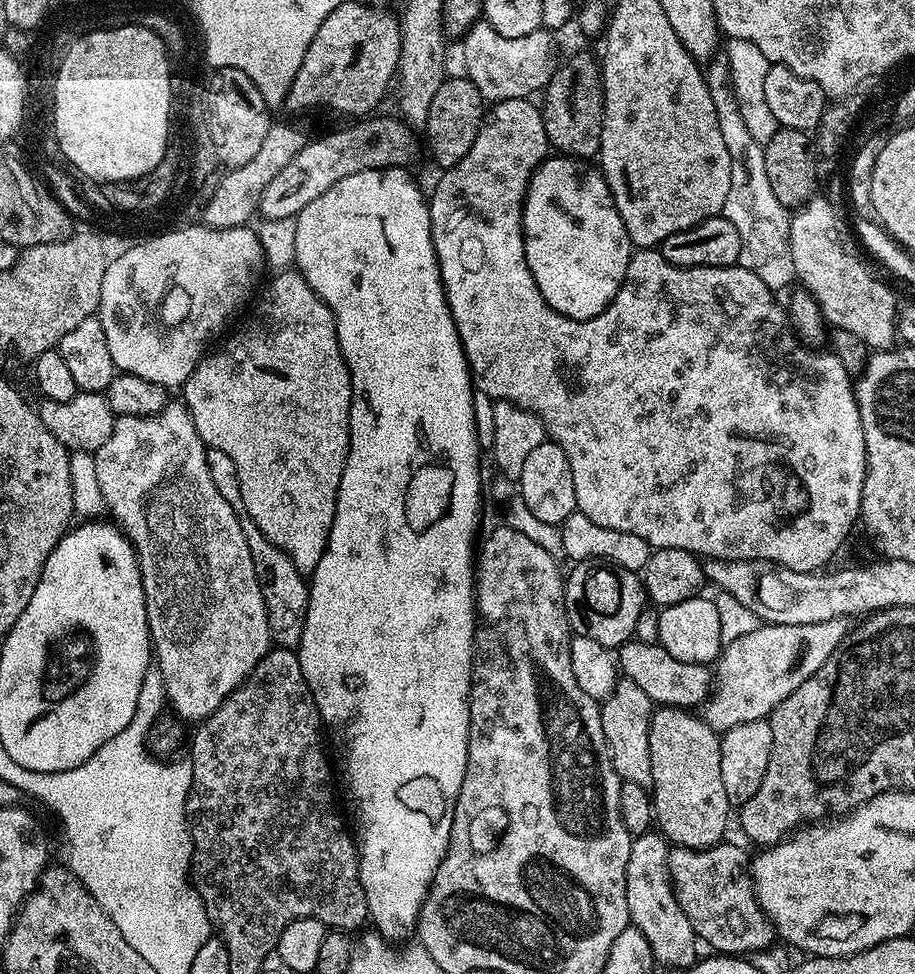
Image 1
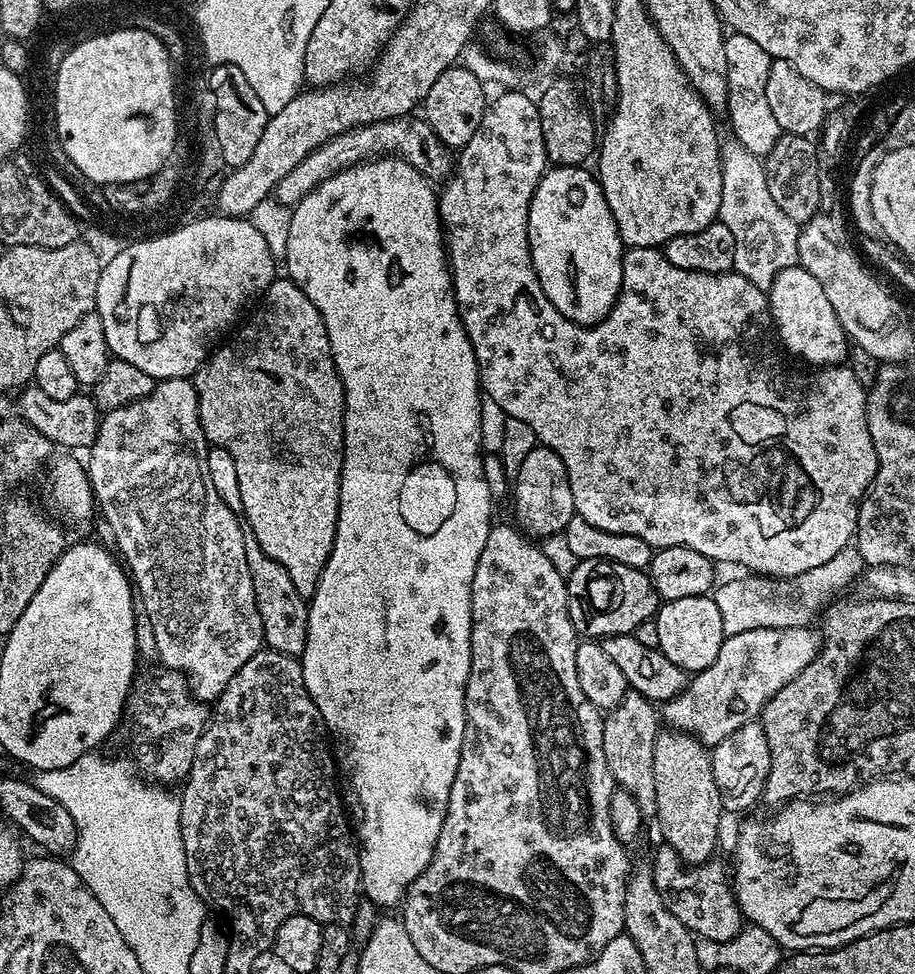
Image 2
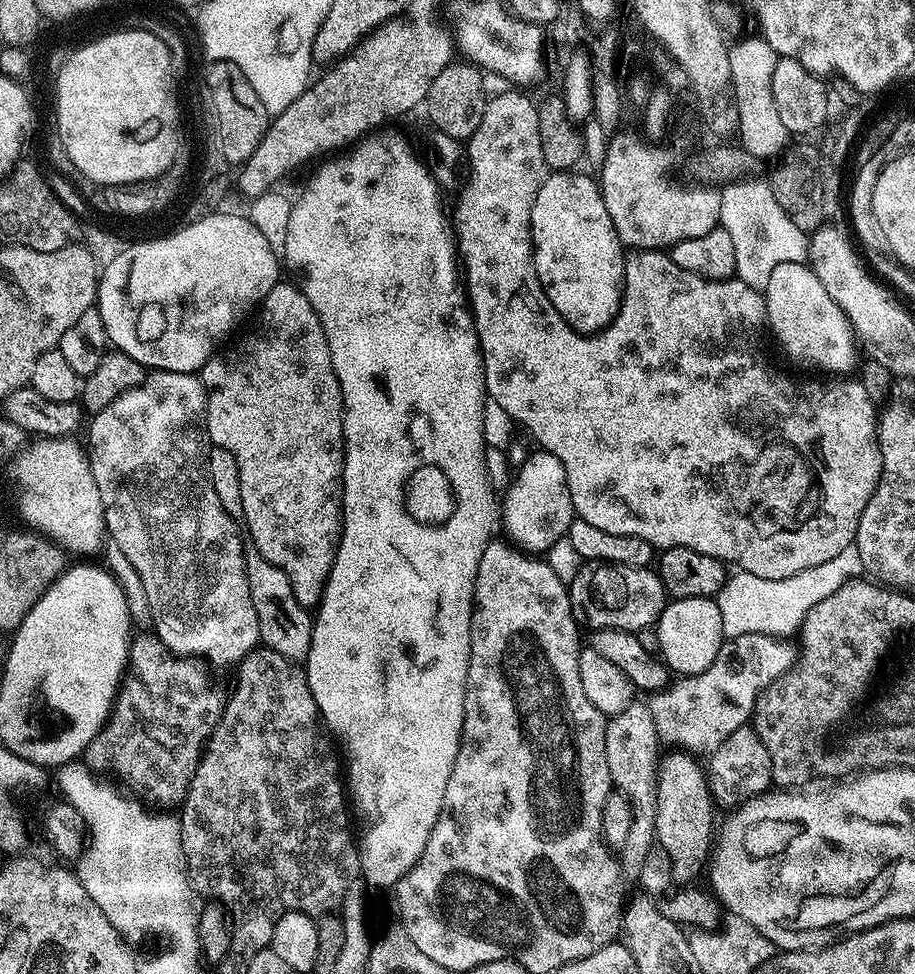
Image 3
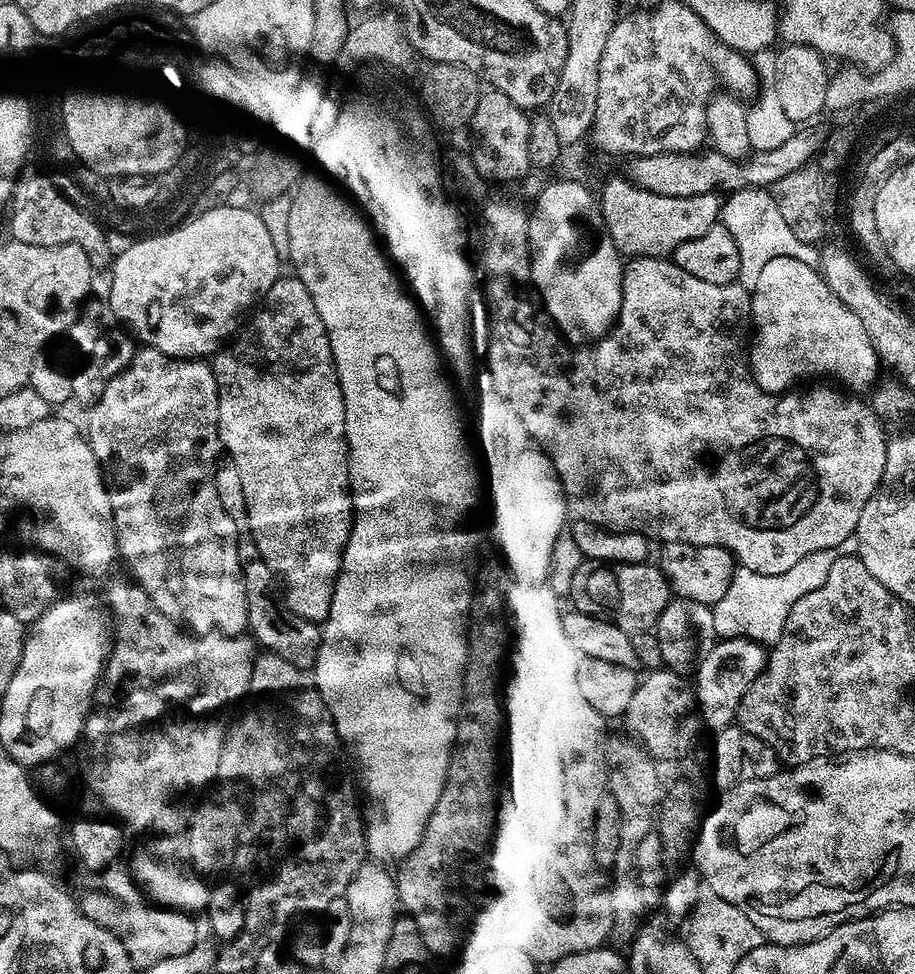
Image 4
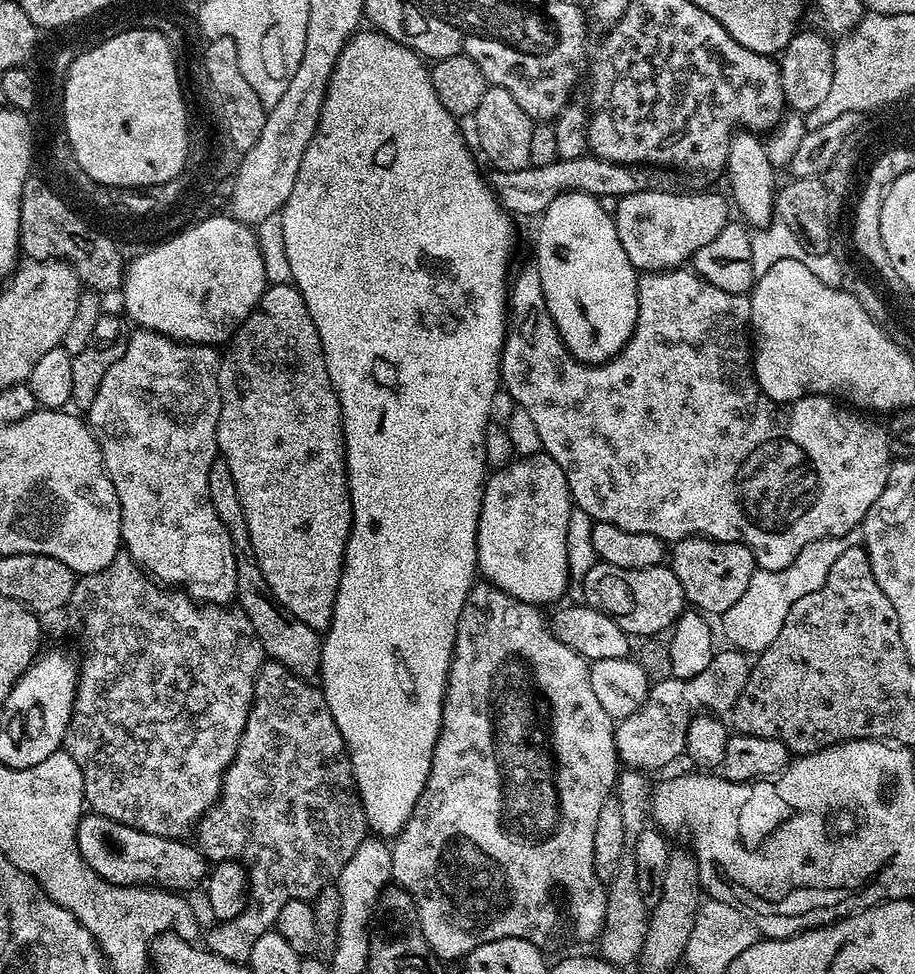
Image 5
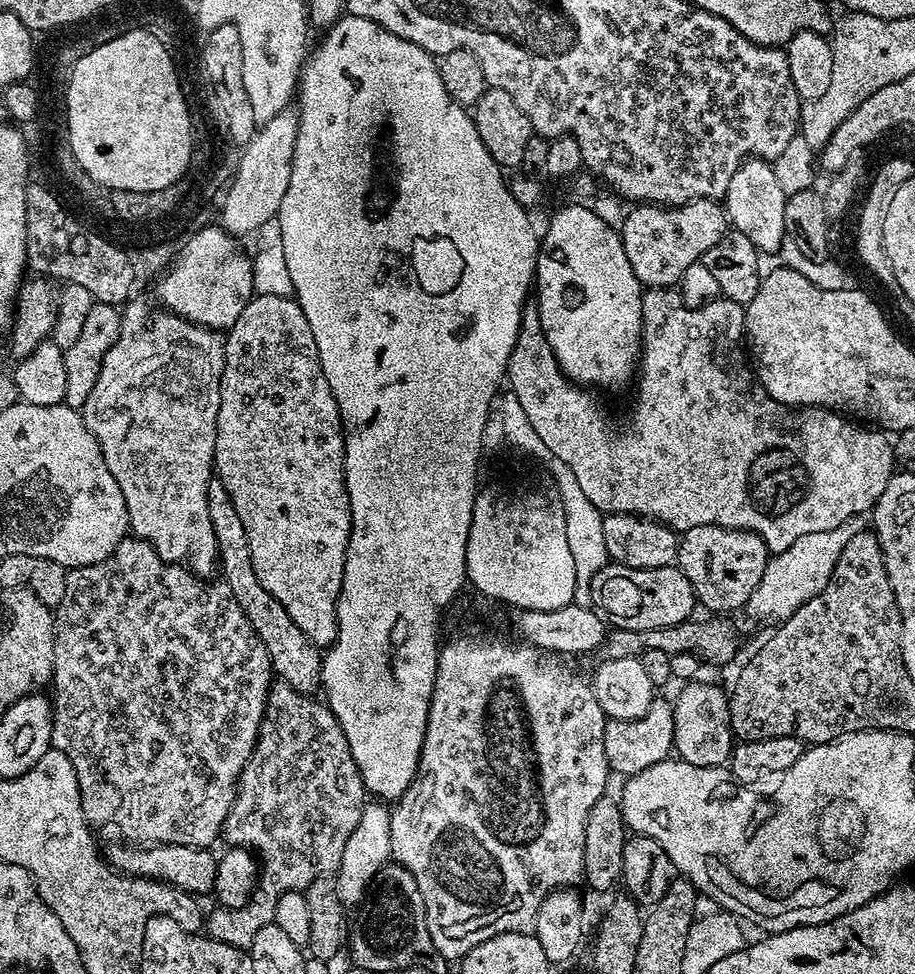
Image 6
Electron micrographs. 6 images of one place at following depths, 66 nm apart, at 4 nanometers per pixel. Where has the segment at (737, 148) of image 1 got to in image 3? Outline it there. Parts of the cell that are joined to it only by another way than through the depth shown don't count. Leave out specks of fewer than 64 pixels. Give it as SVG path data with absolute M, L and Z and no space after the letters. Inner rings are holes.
M745 178L734 184L723 185L719 227L724 228L734 242L736 276L757 290L765 288L770 272L779 263L807 261L809 237L798 230L790 218L786 218L786 210L778 206L771 183L764 181L763 184L760 178Z

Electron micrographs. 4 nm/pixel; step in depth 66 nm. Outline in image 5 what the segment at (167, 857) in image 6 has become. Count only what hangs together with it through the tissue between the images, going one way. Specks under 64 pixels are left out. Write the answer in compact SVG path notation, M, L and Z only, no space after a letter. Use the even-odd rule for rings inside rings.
M93 811L81 816L76 837L78 838L78 850L84 861L90 866L90 870L94 870L94 874L98 874L103 880L111 884L121 884L124 887L154 885L166 890L186 892L186 889L198 883L201 885L210 870L209 863L199 847L190 846L186 844L187 841L181 839L174 840L162 835L146 834L144 831L128 827L122 822L114 822Z

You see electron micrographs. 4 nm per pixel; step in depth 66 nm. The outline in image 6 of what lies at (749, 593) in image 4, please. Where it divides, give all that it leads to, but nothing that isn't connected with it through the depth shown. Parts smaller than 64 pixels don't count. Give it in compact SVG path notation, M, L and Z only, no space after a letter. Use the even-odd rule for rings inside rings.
M851 523L834 526L834 530L822 530L822 534L806 534L785 552L775 553L762 574L762 582L758 582L754 594L750 594L746 612L756 620L763 616L775 622L787 620L794 610L798 610L798 606L817 596L826 582L830 582L830 574L834 574L834 566L838 566L838 558L846 542L850 542L853 531Z

